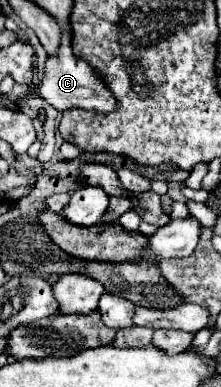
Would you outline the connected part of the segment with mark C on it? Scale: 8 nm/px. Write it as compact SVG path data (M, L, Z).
M63 33L63 37L61 37L61 47L59 47L57 55L47 59L45 77L43 77L43 83L37 87L37 91L57 111L81 107L85 111L105 113L105 111L115 111L115 107L119 107L115 103L115 95L111 95L111 91L107 91L107 83L103 83L103 79L99 79L99 75L95 75L95 69L91 65L83 63L83 59L73 55L71 47L67 45L67 33Z

